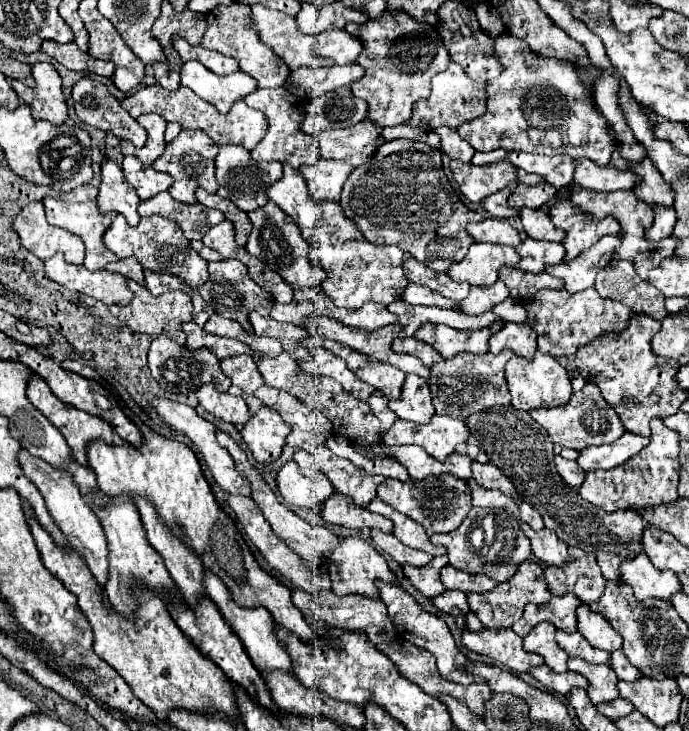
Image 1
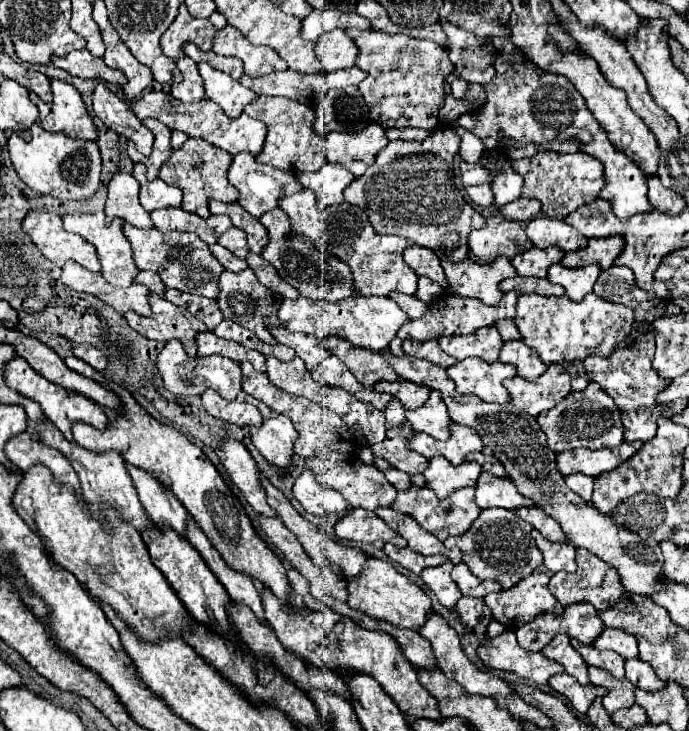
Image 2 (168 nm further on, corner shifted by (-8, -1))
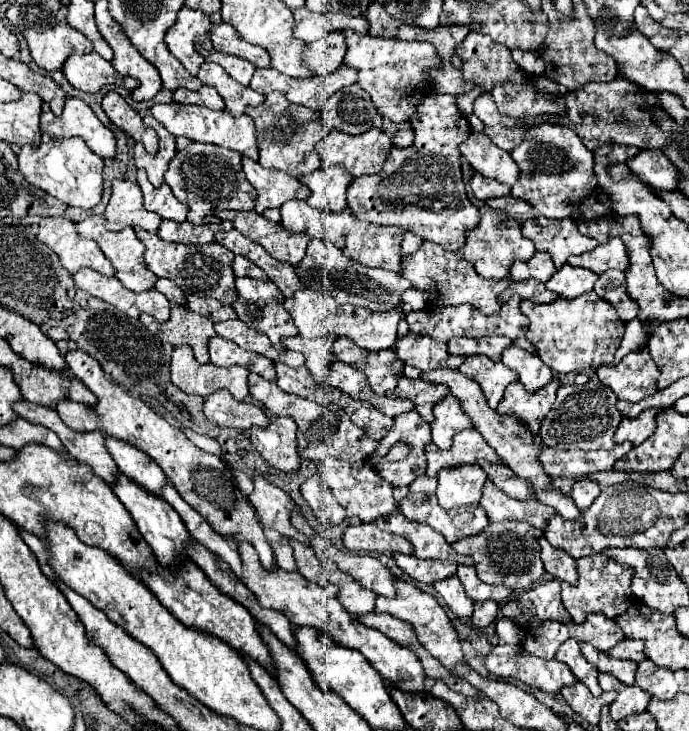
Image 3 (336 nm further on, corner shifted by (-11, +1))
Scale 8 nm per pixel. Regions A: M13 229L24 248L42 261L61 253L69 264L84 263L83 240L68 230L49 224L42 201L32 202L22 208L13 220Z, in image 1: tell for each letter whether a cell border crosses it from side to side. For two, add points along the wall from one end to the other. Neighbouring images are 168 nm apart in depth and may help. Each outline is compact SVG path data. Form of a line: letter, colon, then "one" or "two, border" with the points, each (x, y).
A: one

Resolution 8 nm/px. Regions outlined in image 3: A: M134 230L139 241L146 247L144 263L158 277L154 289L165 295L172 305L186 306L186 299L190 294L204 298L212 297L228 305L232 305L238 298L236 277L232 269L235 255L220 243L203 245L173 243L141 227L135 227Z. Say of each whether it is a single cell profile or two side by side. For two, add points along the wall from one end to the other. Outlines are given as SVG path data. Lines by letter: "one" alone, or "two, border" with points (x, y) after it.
A: two, border (158, 278), (166, 277), (172, 280), (186, 296)

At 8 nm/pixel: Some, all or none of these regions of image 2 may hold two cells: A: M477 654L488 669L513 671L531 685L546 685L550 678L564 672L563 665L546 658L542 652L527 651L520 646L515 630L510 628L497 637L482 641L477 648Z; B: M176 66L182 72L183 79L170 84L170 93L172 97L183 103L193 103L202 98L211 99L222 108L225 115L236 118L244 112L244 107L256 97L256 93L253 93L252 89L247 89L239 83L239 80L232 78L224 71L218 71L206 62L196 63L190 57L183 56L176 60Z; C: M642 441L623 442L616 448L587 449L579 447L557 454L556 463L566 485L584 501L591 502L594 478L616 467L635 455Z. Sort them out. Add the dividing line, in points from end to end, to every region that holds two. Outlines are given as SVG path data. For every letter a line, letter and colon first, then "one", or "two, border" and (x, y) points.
A: one
B: two, border (197, 63), (196, 66), (203, 82), (205, 97)
C: two, border (565, 478), (575, 472), (582, 472), (593, 478)

